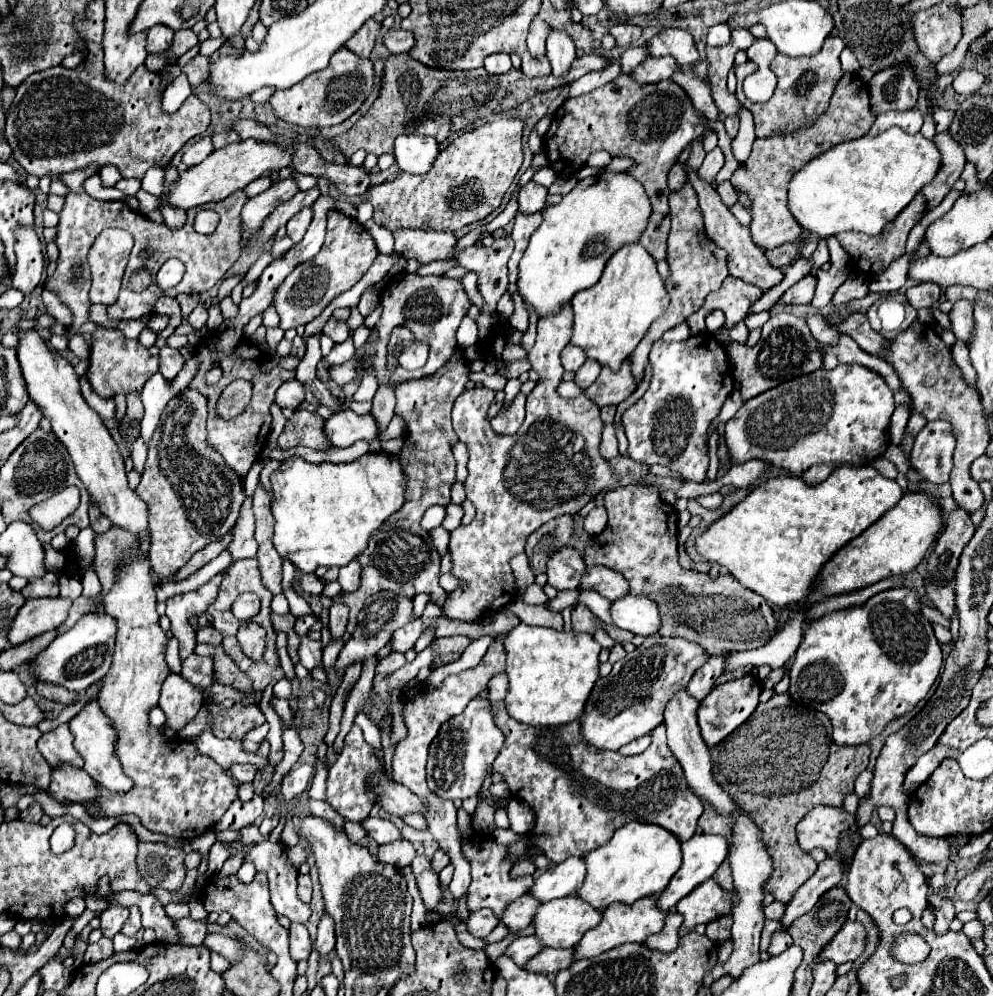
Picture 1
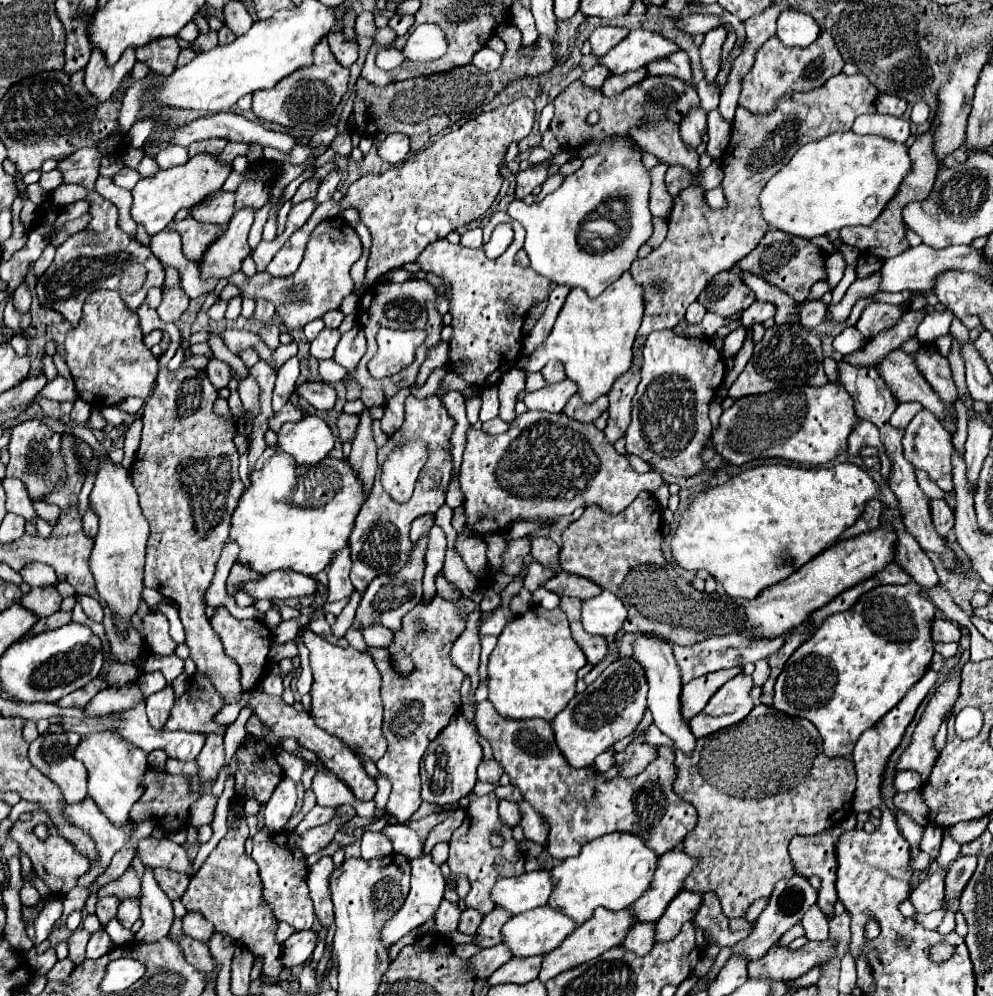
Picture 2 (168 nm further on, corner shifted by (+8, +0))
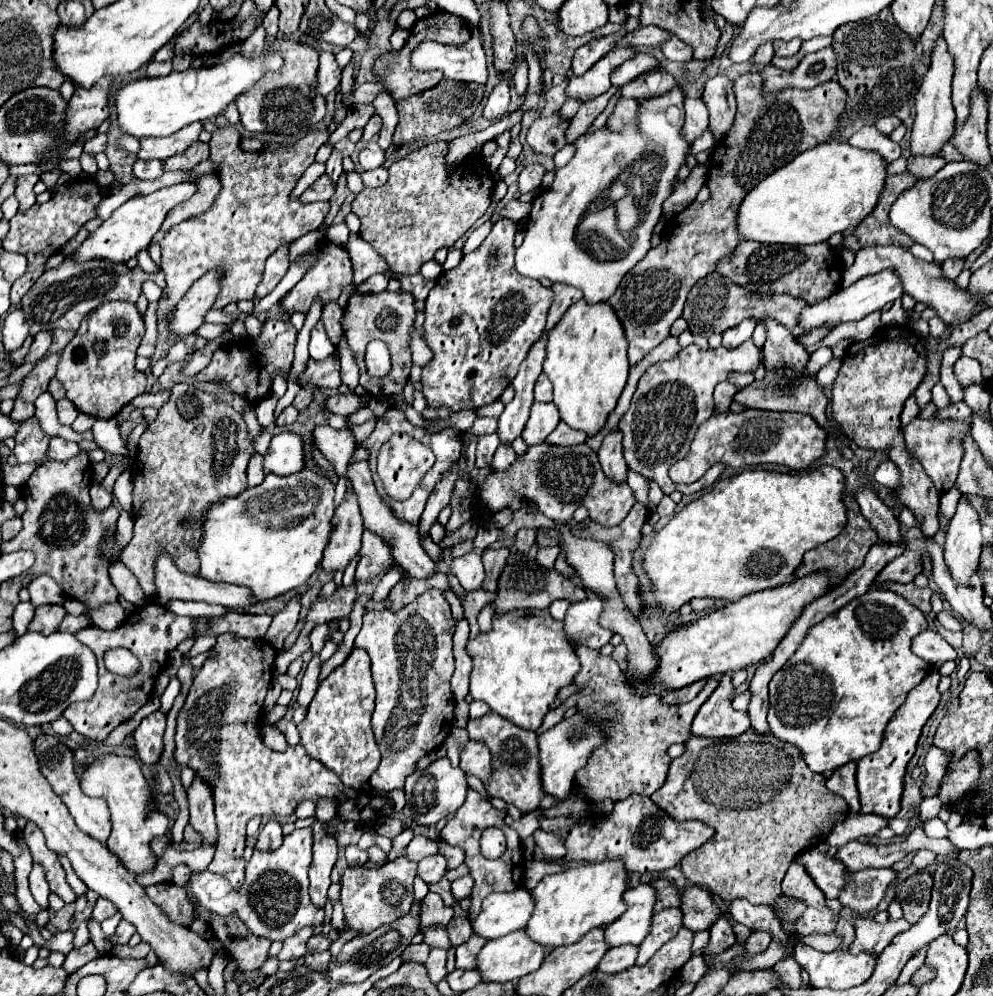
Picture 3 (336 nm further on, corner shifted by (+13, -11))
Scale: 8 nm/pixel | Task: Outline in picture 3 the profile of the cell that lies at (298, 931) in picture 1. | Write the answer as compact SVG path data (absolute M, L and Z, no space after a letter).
M311 936L309 938L309 942L307 942L307 952L323 952L323 950L329 950L329 940L327 940L327 936Z

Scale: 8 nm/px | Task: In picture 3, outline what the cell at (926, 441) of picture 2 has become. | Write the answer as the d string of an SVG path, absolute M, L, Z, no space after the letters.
M913 418L903 428L907 452L911 452L915 456L915 460L921 462L923 470L933 480L939 496L943 496L955 484L955 480L957 480L959 464L961 464L961 456L963 456L961 438L963 438L963 432L967 432L969 428L971 428L971 418L967 422L961 422L961 420L931 422L931 420L923 420L923 418Z

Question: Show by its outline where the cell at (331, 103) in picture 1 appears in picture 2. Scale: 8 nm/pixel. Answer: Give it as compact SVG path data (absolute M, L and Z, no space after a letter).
M320 39L316 43L312 55L312 65L296 69L296 73L290 73L288 77L280 79L280 83L276 83L272 89L260 89L252 93L252 111L258 119L280 123L300 131L318 131L318 127L326 125L326 117L332 115L342 95L346 93L350 71L338 65L338 61L332 57L326 39Z

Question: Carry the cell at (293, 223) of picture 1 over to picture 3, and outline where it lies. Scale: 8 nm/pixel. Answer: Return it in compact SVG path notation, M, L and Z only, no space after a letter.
M233 126L219 128L211 142L211 160L217 164L221 192L209 212L199 218L173 226L161 244L161 270L165 272L165 296L157 304L157 320L167 322L175 304L185 296L189 286L207 270L223 268L221 292L215 308L225 308L235 300L253 300L255 288L263 278L265 260L281 246L303 234L317 230L329 212L329 202L301 204L289 200L289 192L313 164L317 150L327 142L329 132L309 132L287 152L243 152L239 150L239 132Z

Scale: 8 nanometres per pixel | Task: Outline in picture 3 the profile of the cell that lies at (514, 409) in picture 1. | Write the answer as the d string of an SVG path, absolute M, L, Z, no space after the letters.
M485 434L485 436L479 436L479 442L477 442L477 466L483 468L483 466L491 466L491 460L493 460L493 452L495 448L499 446L499 436L493 434Z

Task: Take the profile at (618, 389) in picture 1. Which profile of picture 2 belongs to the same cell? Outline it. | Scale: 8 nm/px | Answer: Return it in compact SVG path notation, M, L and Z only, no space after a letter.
M574 395L574 397L570 397L568 405L564 407L564 415L570 417L570 419L576 419L576 421L580 421L580 423L592 423L592 421L598 419L600 413L606 411L606 409L608 409L608 395L600 397L600 401L596 401L596 403L592 403L592 405L584 405L584 403L580 401L580 397Z

